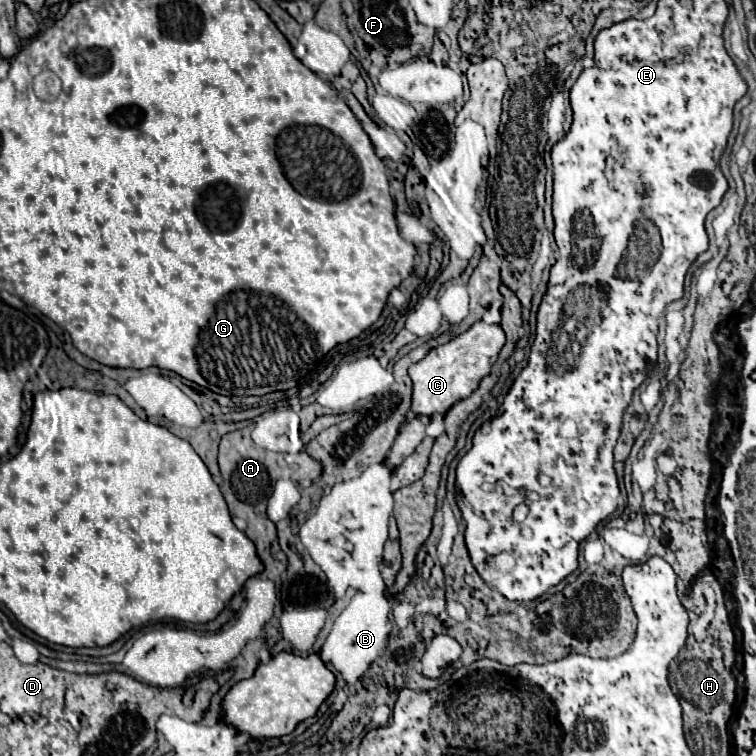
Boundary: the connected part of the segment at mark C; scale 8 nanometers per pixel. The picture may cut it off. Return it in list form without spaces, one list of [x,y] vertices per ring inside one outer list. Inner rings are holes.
[[[484,321],[474,323],[466,333],[454,337],[446,345],[434,347],[422,361],[410,367],[412,389],[412,411],[416,415],[444,415],[454,403],[468,399],[490,373],[502,345],[506,343],[500,325],[488,325]]]

